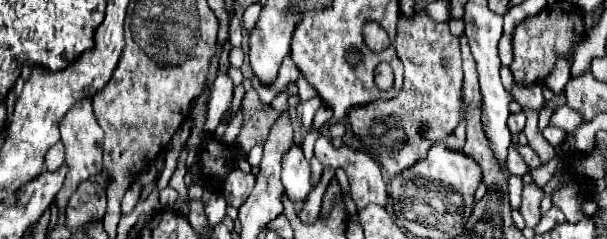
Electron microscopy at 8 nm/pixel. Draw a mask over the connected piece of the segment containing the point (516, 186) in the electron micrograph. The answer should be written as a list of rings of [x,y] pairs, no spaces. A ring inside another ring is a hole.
[[[510,177],[510,187],[508,187],[508,195],[510,195],[510,205],[512,209],[520,207],[520,193],[522,193],[522,179],[520,177]]]

